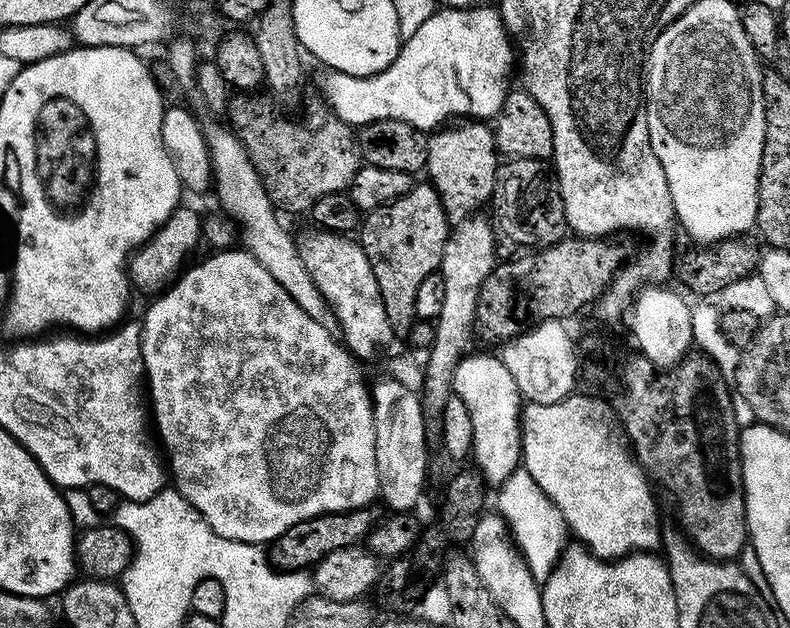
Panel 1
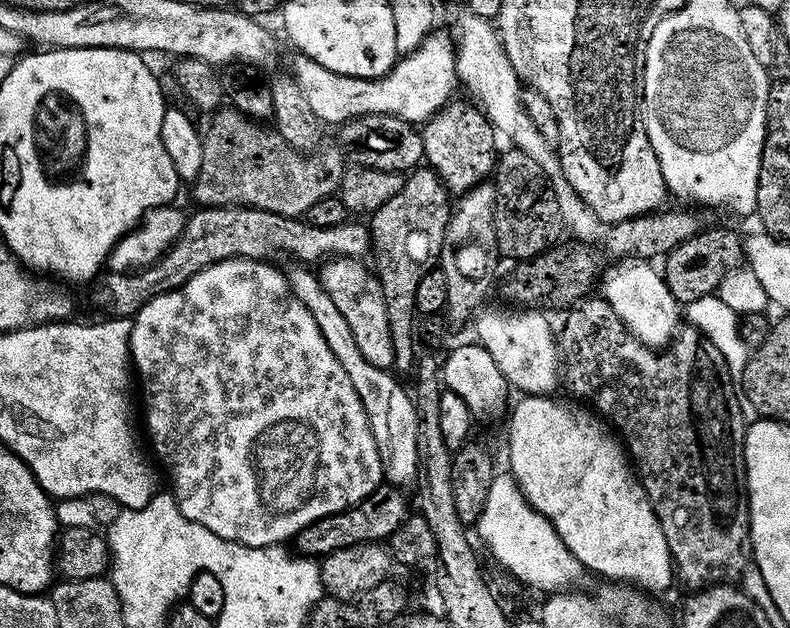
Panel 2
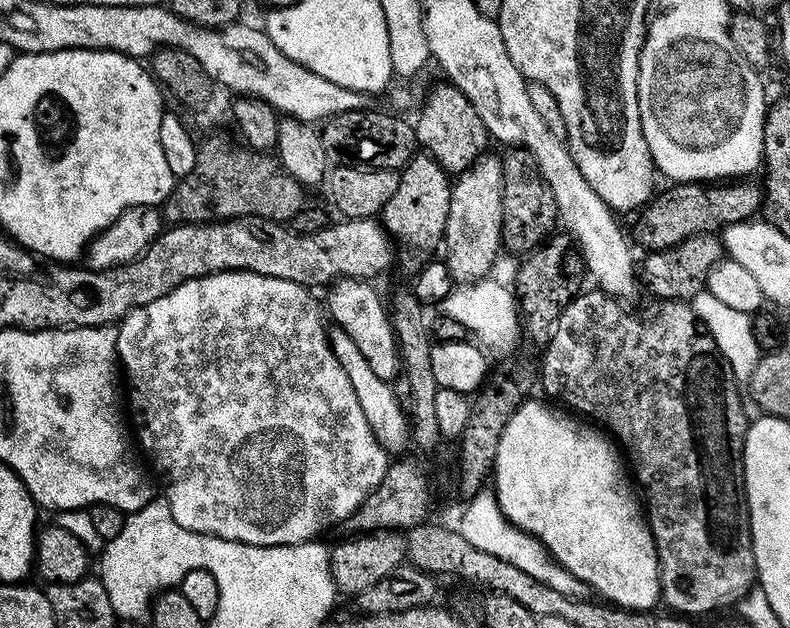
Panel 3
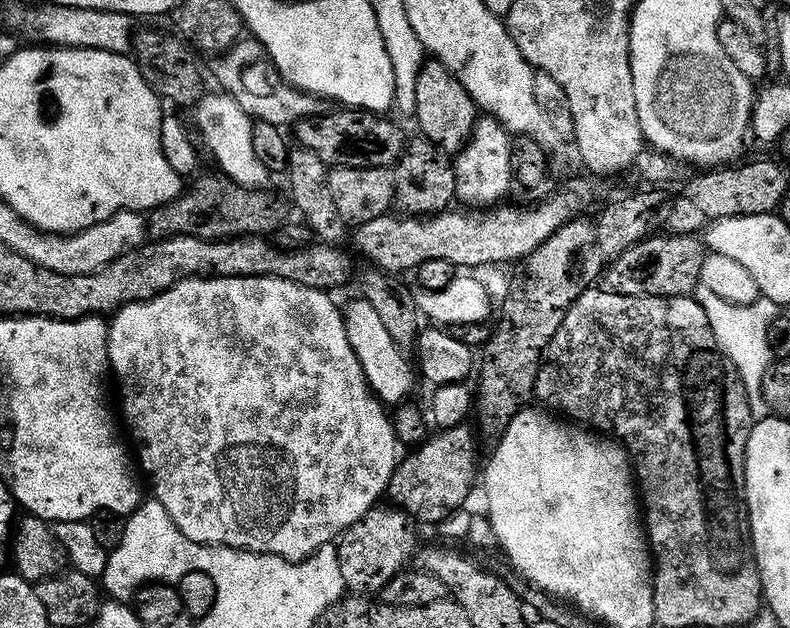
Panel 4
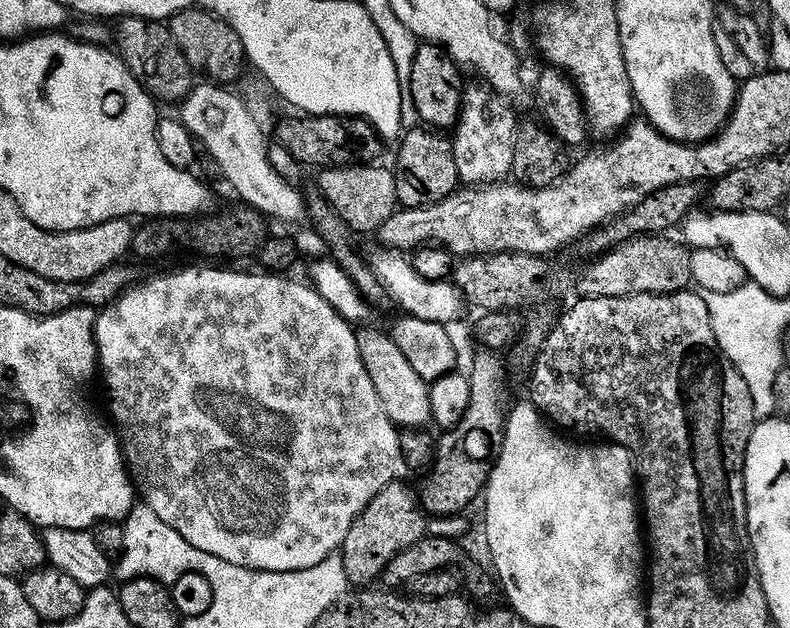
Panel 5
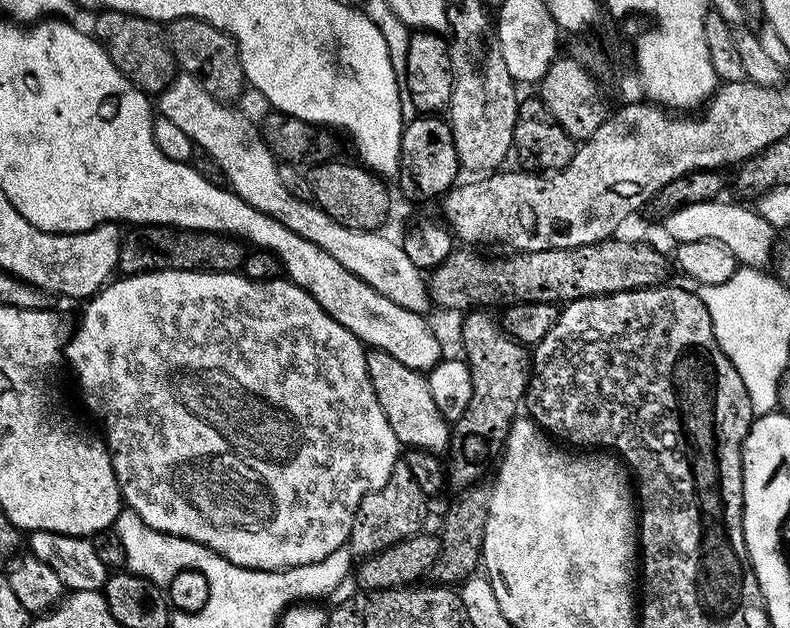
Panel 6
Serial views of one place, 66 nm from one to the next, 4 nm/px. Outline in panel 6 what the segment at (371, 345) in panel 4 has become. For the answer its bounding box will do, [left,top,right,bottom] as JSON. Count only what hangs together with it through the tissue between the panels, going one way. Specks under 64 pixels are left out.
[366,350,450,454]

